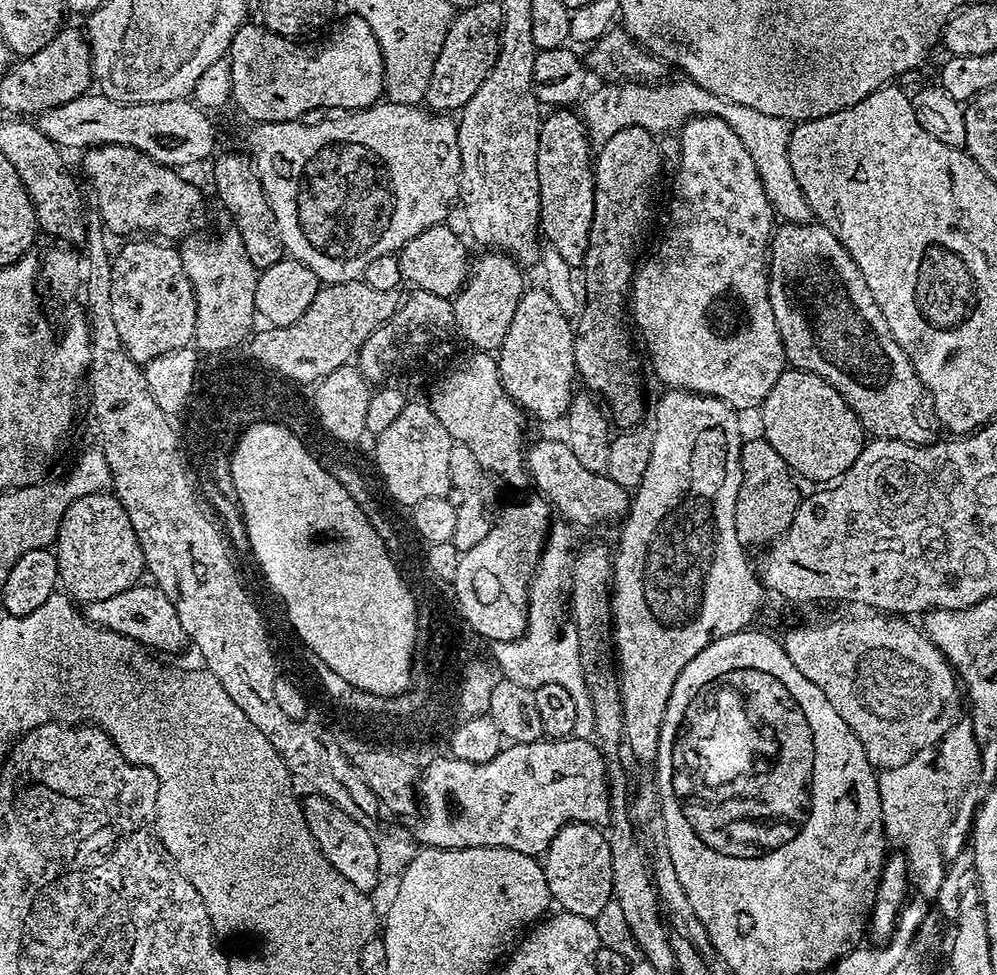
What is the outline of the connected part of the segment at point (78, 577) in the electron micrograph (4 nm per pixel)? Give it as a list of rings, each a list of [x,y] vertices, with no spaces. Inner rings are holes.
[[[108,490],[78,498],[69,506],[60,523],[54,541],[54,551],[60,567],[59,583],[66,589],[67,595],[80,602],[114,598],[114,594],[122,594],[122,590],[135,588],[141,583],[146,572],[144,551],[136,527],[128,517],[119,497]]]

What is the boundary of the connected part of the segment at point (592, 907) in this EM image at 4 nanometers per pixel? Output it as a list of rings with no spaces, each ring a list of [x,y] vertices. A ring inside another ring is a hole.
[[[568,824],[550,842],[548,851],[543,853],[542,867],[546,874],[546,886],[550,890],[553,901],[561,909],[570,914],[595,918],[613,899],[612,894],[612,871],[610,870],[610,846],[607,835],[594,824]]]

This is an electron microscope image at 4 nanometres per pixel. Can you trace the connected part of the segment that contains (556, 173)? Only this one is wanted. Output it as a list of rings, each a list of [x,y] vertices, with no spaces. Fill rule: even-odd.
[[[552,110],[543,117],[538,134],[538,195],[540,197],[539,231],[550,248],[562,256],[563,261],[570,264],[573,270],[579,269],[586,258],[586,250],[590,246],[590,226],[594,222],[594,194],[596,193],[596,177],[594,175],[594,156],[590,149],[590,137],[583,119],[572,110]]]

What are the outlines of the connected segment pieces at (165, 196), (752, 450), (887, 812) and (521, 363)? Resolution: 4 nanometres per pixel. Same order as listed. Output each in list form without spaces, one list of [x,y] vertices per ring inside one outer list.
[[[103,144],[100,147],[90,147],[83,156],[84,172],[92,183],[93,194],[96,195],[96,208],[110,231],[131,237],[132,228],[145,228],[148,231],[145,233],[155,234],[168,242],[176,242],[179,236],[190,235],[203,222],[204,196],[190,181],[183,180],[179,171],[156,164],[151,157],[126,145]]]
[[[763,438],[745,439],[740,445],[740,469],[742,482],[738,486],[734,526],[738,534],[738,542],[745,546],[764,544],[768,546],[783,536],[796,516],[796,507],[800,505],[802,492],[796,489],[798,483],[788,463]]]
[[[953,723],[938,743],[914,754],[910,762],[883,769],[878,776],[884,835],[889,841],[900,843],[911,883],[928,888],[929,897],[943,890],[948,867],[963,848],[965,851],[978,803],[974,792],[972,796],[972,787],[978,784],[981,745],[976,742],[971,723],[960,723]]]
[[[529,287],[524,297],[518,302],[518,310],[514,310],[514,322],[510,322],[510,330],[506,330],[506,338],[498,350],[500,377],[506,394],[525,413],[537,416],[540,420],[548,420],[551,416],[563,417],[568,411],[574,395],[572,379],[577,379],[574,358],[575,338],[574,324],[570,316],[564,313],[554,302],[551,294],[543,287]]]

